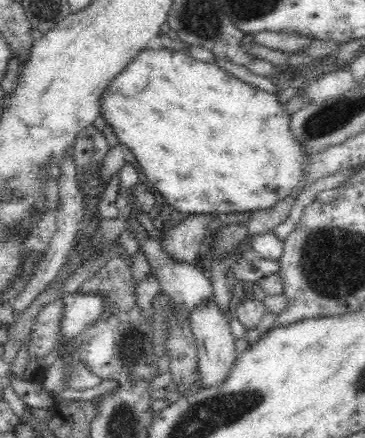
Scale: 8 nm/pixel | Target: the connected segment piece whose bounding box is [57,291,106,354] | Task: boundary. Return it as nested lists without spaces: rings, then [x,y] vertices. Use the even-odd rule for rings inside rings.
[[[79,293],[65,294],[63,300],[64,314],[60,321],[59,335],[64,346],[61,354],[64,354],[65,347],[72,338],[80,340],[80,334],[84,328],[90,328],[100,314],[104,312],[104,297],[100,293]]]

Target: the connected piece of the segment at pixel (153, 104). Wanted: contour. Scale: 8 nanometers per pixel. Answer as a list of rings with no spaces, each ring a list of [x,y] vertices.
[[[144,48],[129,63],[102,93],[101,114],[106,122],[112,126],[116,138],[120,141],[119,144],[124,144],[130,149],[130,152],[140,164],[140,168],[144,170],[151,188],[160,192],[167,203],[176,211],[186,215],[210,213],[222,216],[231,212],[250,212],[252,215],[255,210],[269,209],[286,195],[289,195],[294,187],[302,187],[302,190],[308,188],[303,184],[303,176],[307,173],[309,158],[314,155],[310,155],[304,149],[304,145],[300,145],[300,142],[294,141],[289,129],[291,115],[288,115],[284,105],[278,102],[276,93],[262,91],[246,84],[246,82],[242,82],[242,80],[219,68],[215,62],[200,61],[182,50],[168,50],[168,48],[158,48],[158,50],[150,48],[149,50]]]

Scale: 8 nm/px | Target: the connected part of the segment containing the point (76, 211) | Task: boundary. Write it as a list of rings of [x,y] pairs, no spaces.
[[[71,147],[67,158],[60,162],[61,177],[58,179],[59,204],[55,211],[55,233],[49,241],[49,246],[46,249],[43,261],[40,261],[37,264],[37,269],[34,270],[34,275],[30,278],[30,282],[28,282],[26,288],[24,288],[24,290],[22,290],[22,292],[20,292],[12,301],[12,311],[14,311],[15,315],[21,314],[21,312],[38,296],[38,293],[42,292],[42,290],[58,276],[67,254],[73,248],[78,226],[80,226],[82,218],[84,218],[87,213],[87,196],[85,196],[85,194],[82,195],[82,192],[80,192],[75,177],[76,167],[73,161],[74,151],[74,148]]]

